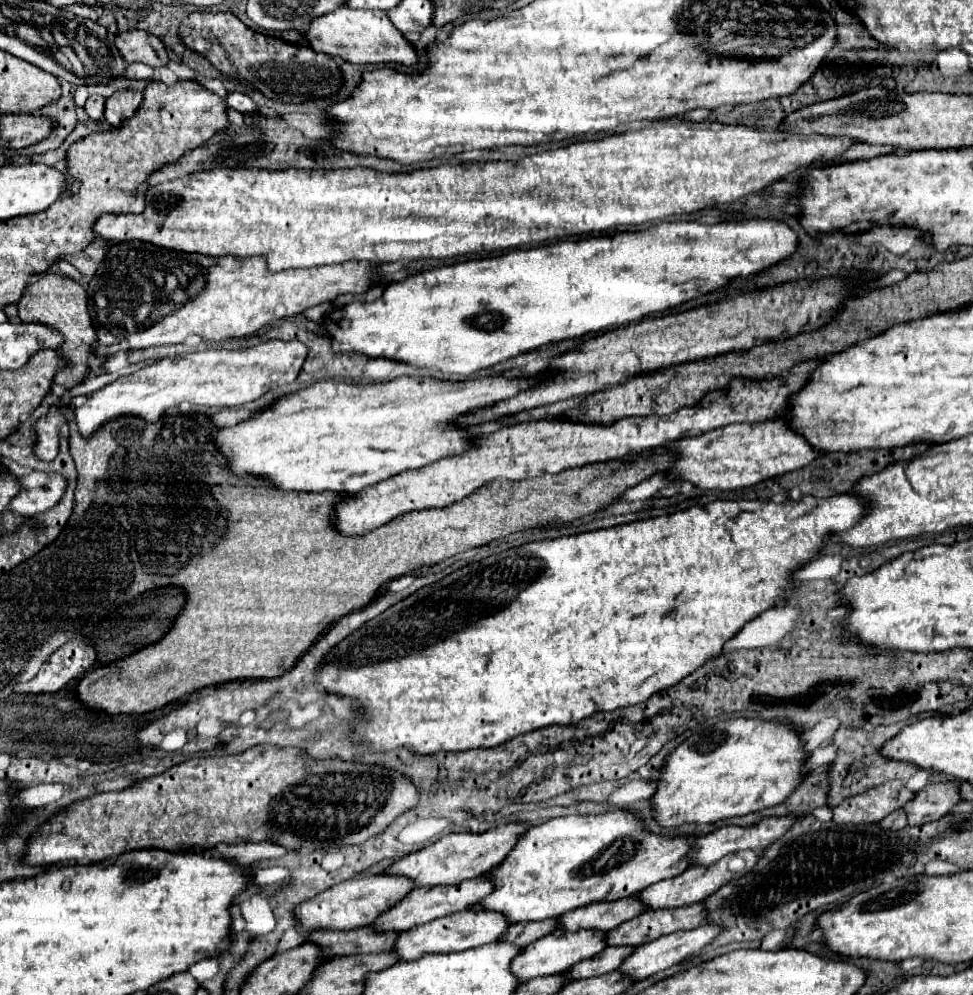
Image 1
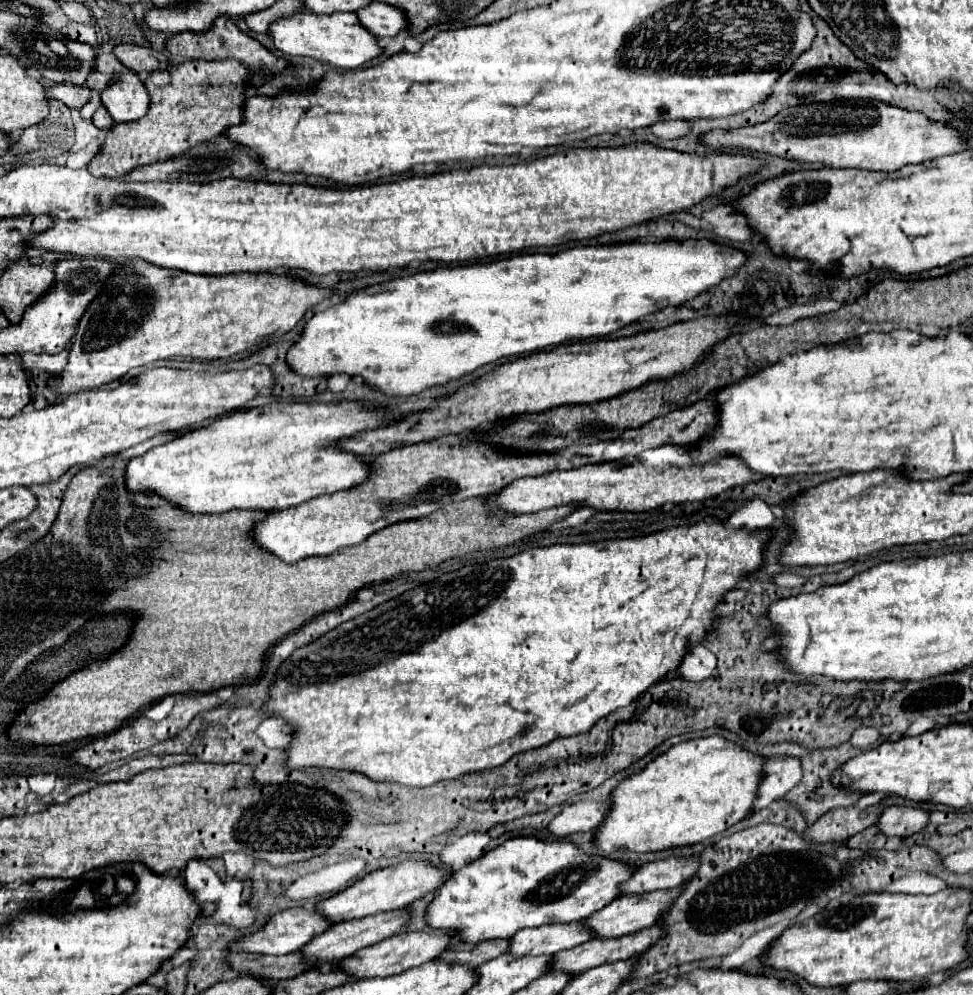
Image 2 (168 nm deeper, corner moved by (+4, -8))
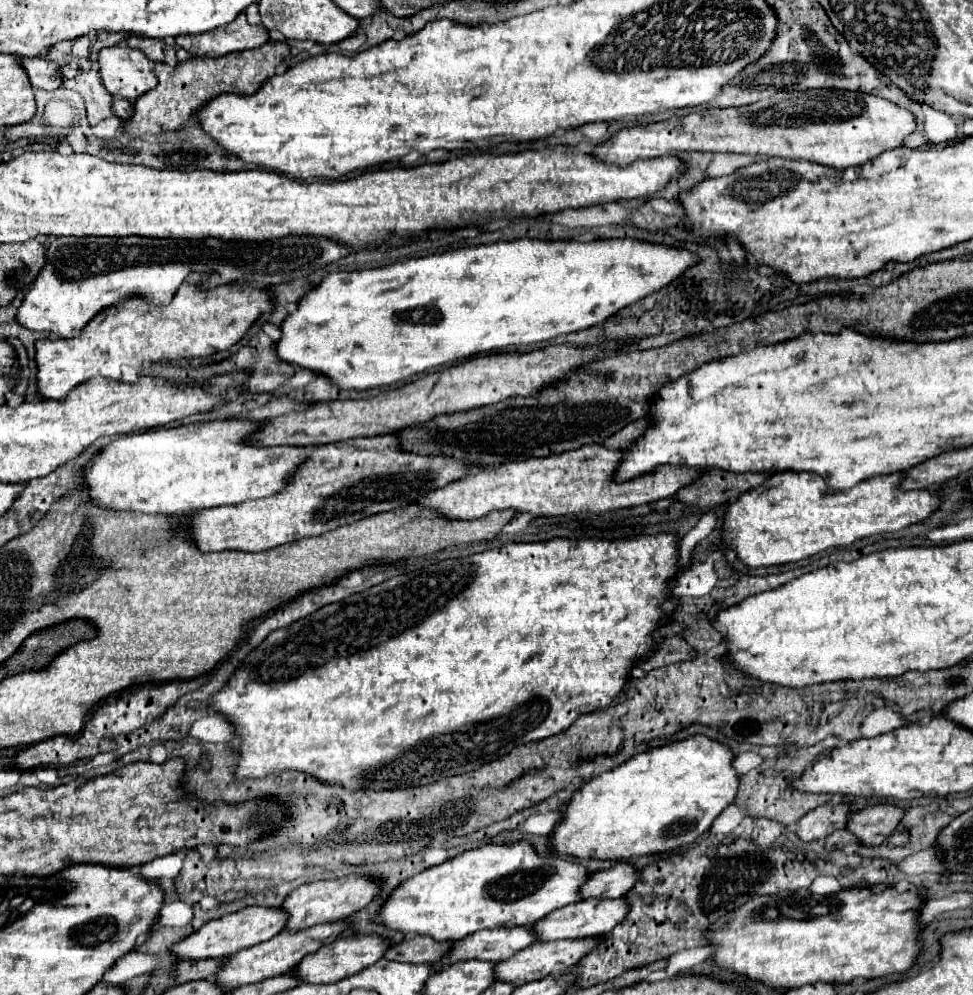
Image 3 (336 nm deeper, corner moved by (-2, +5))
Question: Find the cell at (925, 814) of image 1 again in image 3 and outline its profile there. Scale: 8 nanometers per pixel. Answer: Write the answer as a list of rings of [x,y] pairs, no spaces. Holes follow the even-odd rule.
[[[892,804],[868,806],[860,812],[852,812],[846,830],[850,830],[864,846],[880,846],[898,826],[904,810]]]

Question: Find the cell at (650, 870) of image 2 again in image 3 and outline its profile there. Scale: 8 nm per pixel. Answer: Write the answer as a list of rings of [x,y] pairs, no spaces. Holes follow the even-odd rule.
[[[614,864],[608,870],[594,872],[578,890],[580,898],[620,898],[636,882],[636,868],[632,864]]]

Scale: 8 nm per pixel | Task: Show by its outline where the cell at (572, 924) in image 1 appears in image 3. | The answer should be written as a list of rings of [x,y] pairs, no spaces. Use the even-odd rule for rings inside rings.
[[[516,926],[504,930],[480,930],[452,942],[452,948],[438,962],[430,962],[428,966],[436,974],[452,964],[466,962],[466,960],[500,962],[532,942],[534,942],[534,934],[530,932],[528,926]]]

